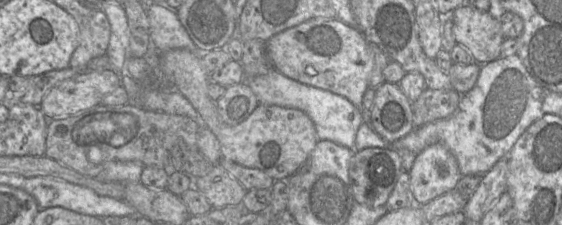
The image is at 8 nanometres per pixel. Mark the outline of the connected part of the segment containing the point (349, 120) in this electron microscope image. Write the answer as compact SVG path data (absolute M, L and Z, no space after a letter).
M275 69L256 77L246 77L244 73L244 82L251 88L260 105L277 105L299 109L306 113L314 123L319 140L329 140L354 149L356 134L363 123L363 117L361 110L346 98L327 90L300 83Z

